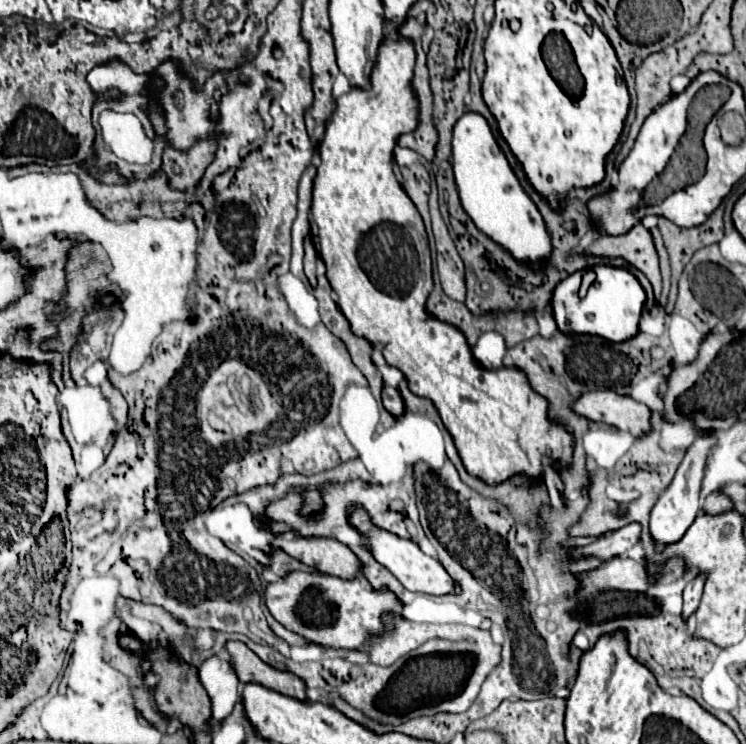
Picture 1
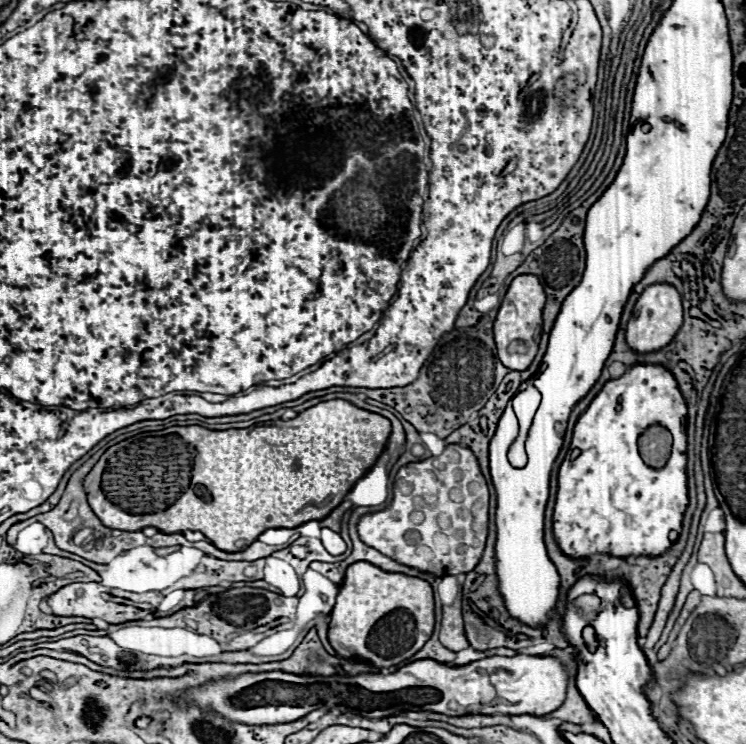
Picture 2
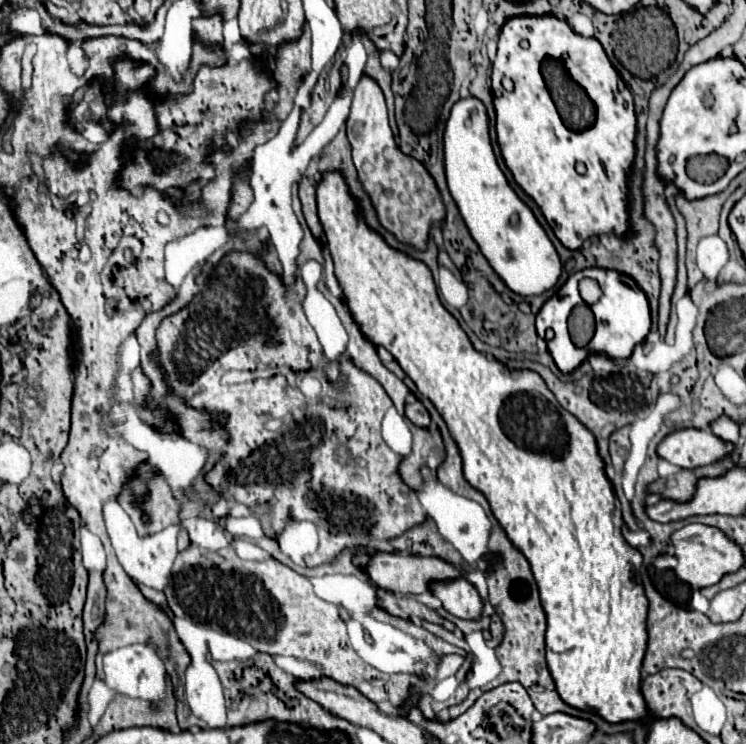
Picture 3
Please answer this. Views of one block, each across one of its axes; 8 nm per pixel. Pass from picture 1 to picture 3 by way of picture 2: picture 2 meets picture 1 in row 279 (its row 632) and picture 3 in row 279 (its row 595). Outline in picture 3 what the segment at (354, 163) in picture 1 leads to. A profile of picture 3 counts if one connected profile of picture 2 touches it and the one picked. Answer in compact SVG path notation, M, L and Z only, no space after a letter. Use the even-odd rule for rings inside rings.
M326 174L318 186L318 218L354 322L358 322L362 334L372 344L384 346L418 390L432 400L460 448L464 478L470 486L486 494L492 514L512 544L528 558L548 618L546 662L560 698L574 708L596 710L608 722L642 718L642 694L638 694L638 686L648 640L648 598L640 582L642 554L622 536L624 520L620 500L606 476L594 434L568 410L562 410L538 374L530 370L508 370L504 364L488 360L474 350L456 318L442 306L428 266L390 248L382 236L362 222L338 174Z

